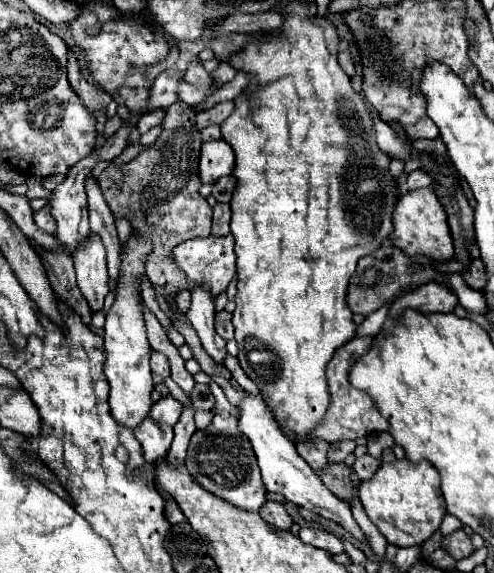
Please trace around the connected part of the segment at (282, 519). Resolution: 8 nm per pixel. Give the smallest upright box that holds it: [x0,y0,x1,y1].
[259,502,293,530]

